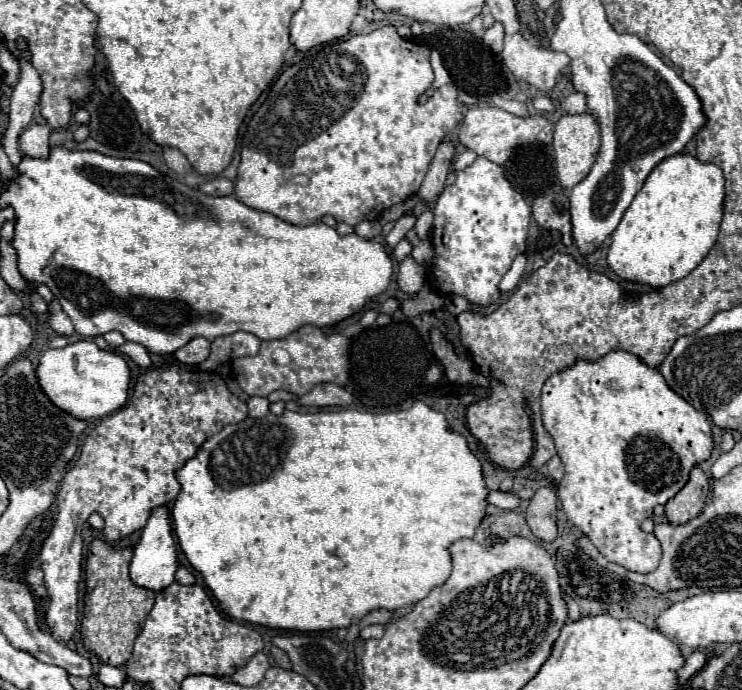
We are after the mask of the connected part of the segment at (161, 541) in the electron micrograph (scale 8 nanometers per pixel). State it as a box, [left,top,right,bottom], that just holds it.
[129,506,178,592]

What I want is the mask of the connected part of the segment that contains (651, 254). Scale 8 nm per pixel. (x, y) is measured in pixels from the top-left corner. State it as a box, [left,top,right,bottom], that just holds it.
[608,152,724,288]

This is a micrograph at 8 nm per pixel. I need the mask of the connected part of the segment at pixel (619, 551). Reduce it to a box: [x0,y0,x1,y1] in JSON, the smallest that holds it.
[542,350,714,574]

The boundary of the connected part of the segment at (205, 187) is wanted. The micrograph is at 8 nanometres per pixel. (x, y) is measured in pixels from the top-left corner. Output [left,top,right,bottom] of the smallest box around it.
[198,176,234,196]

